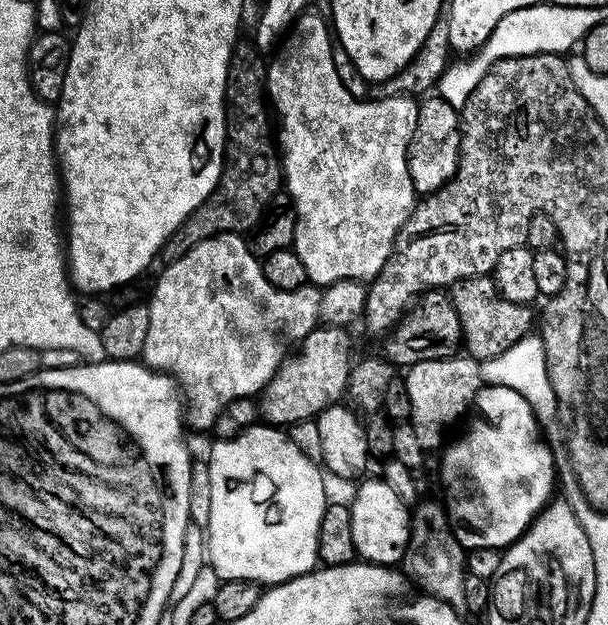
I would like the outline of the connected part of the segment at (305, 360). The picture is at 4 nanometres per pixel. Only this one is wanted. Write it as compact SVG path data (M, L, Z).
M329 325L315 326L314 330L306 334L301 340L298 355L285 360L275 370L274 378L270 380L266 390L260 395L260 411L265 422L270 425L289 425L299 423L305 419L314 419L328 410L328 408L341 404L350 385L352 358L350 359L350 334L345 327L331 327Z

